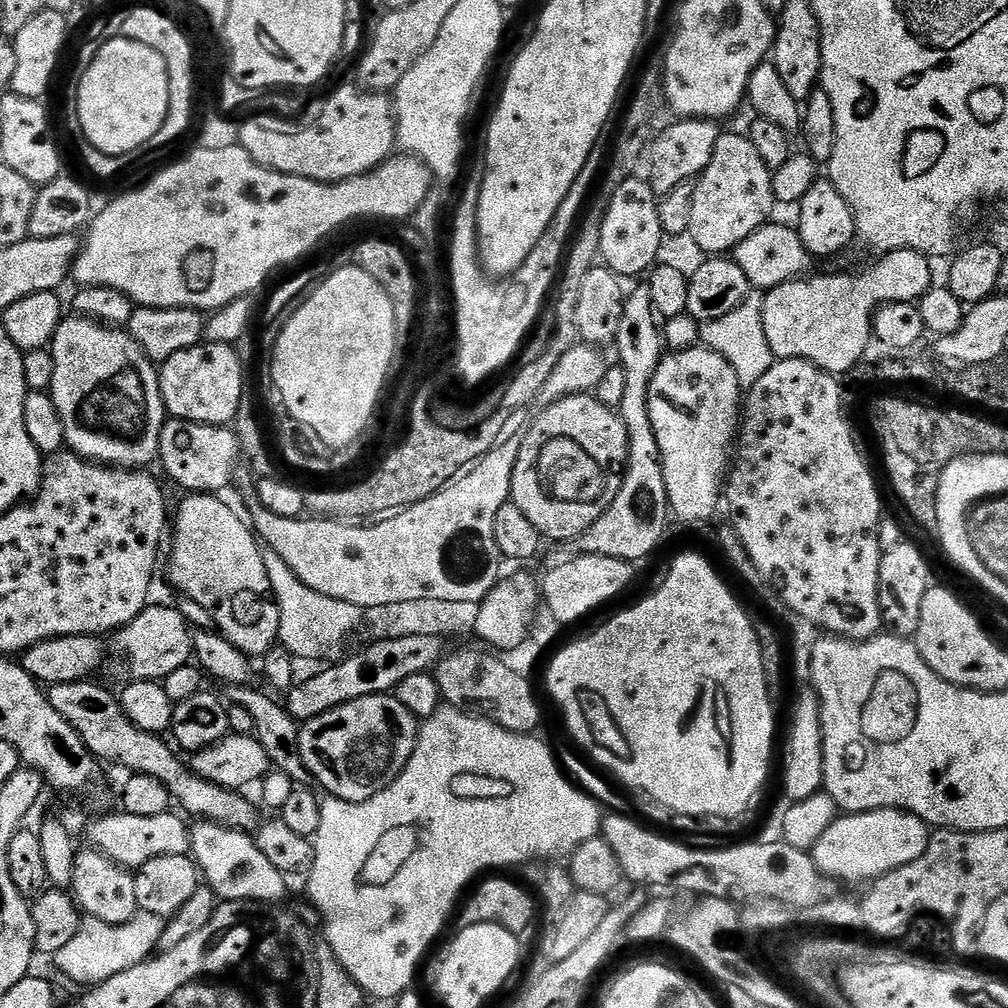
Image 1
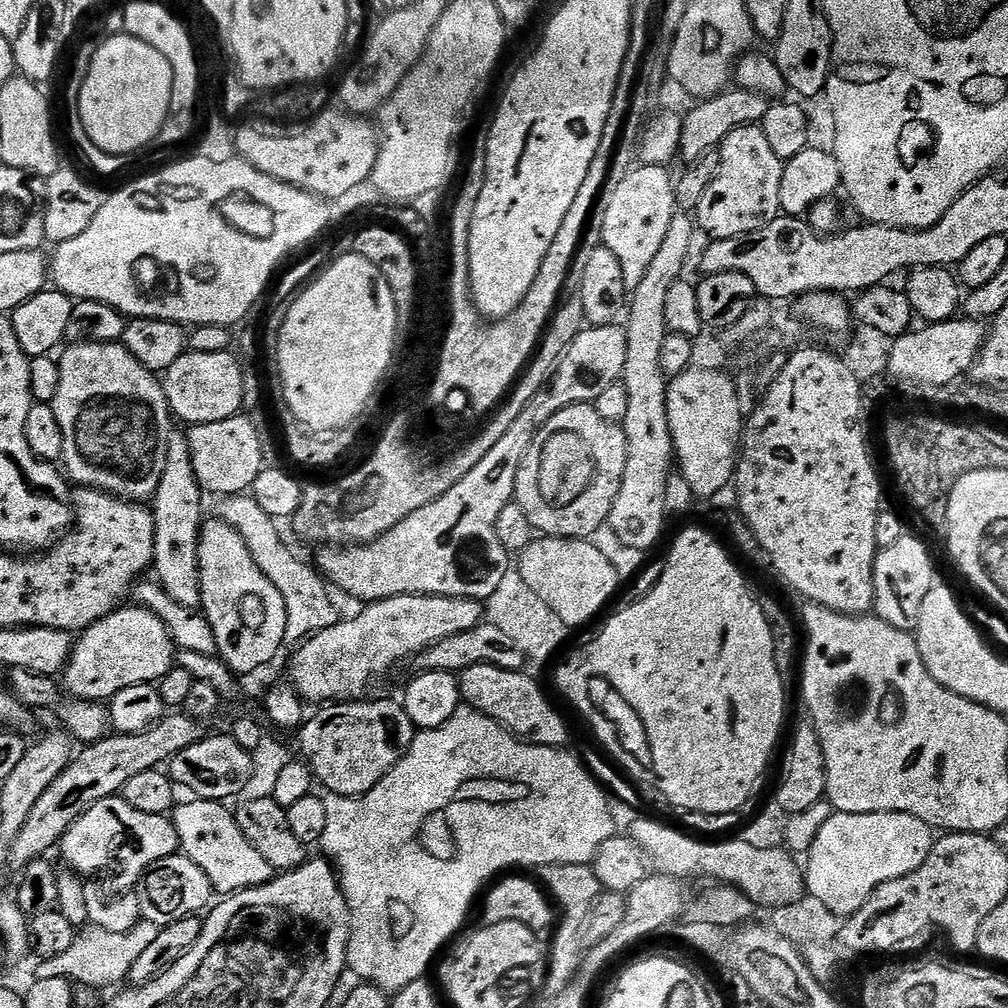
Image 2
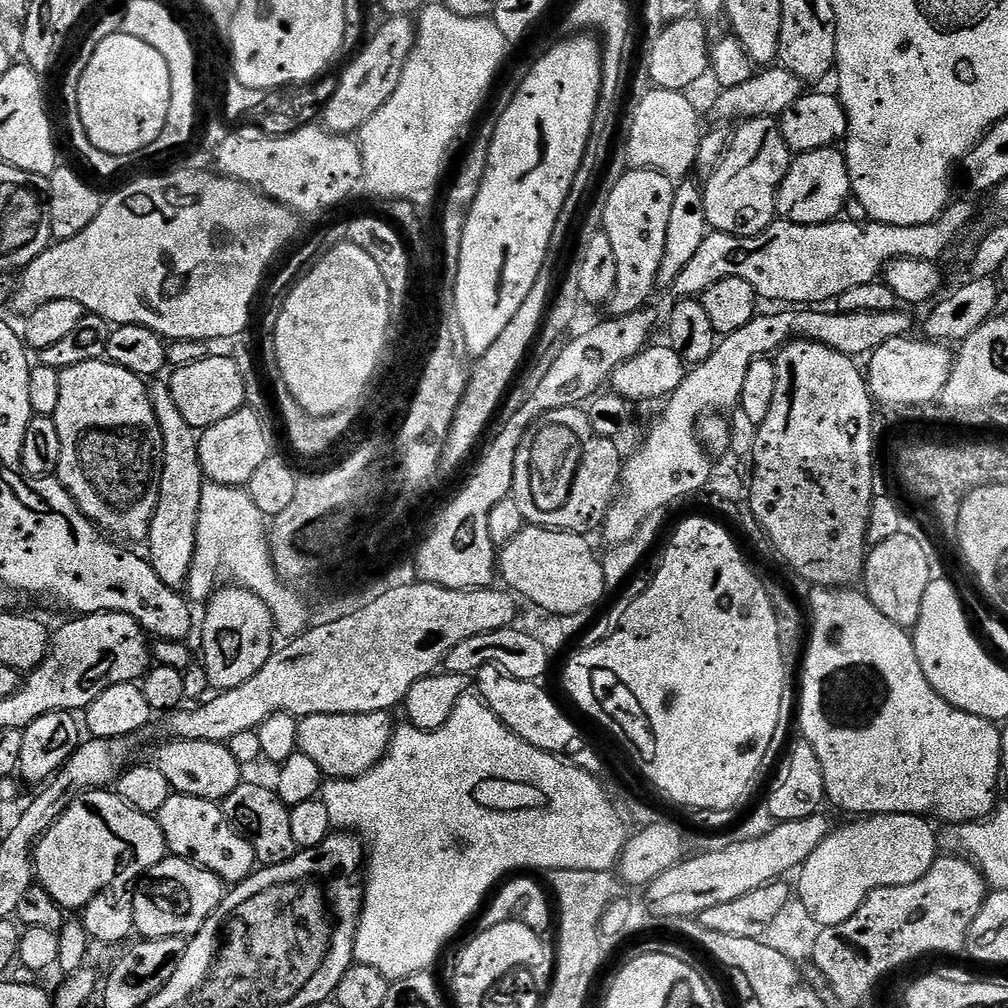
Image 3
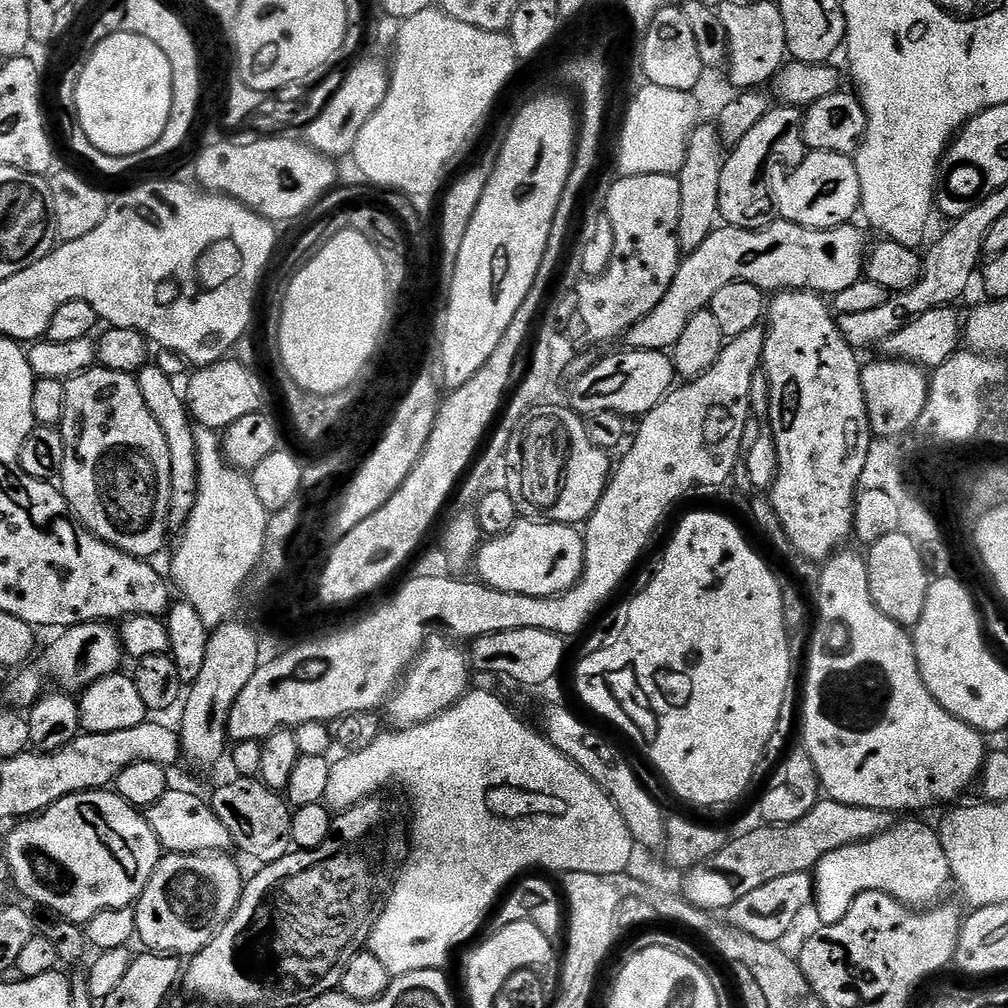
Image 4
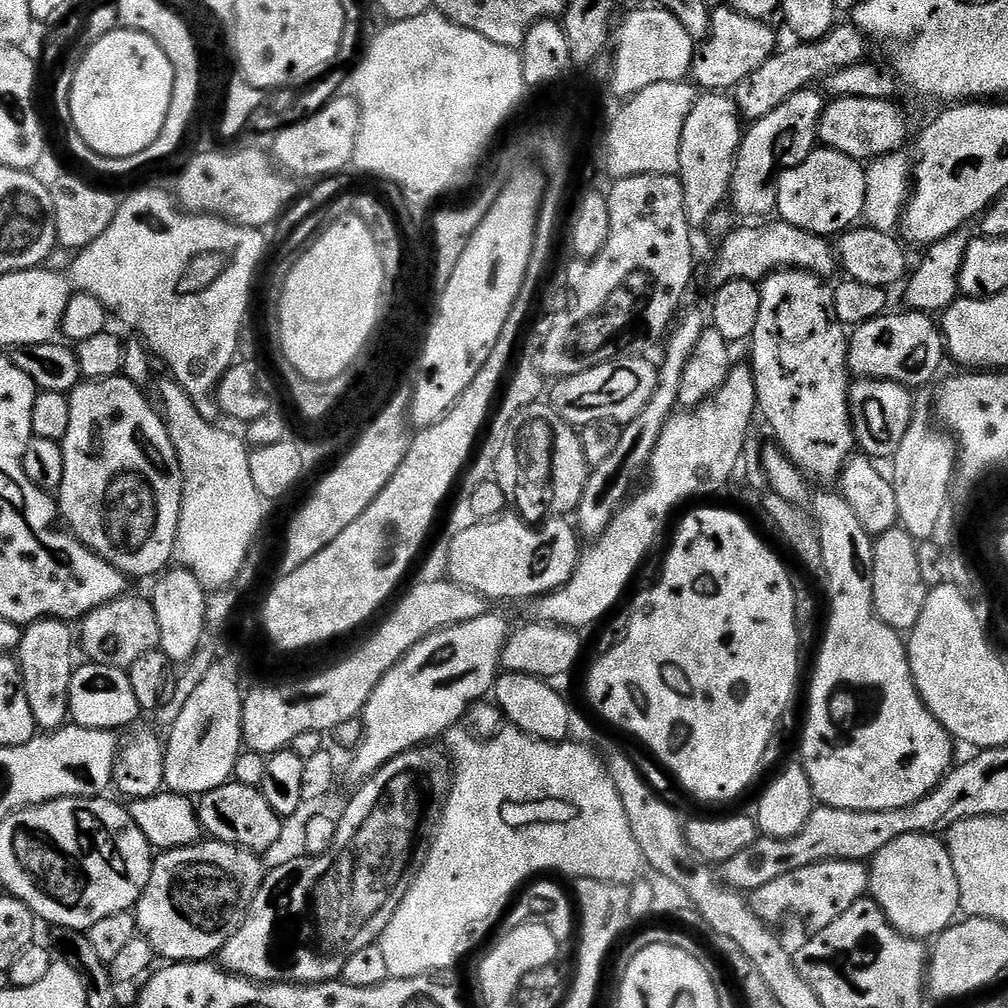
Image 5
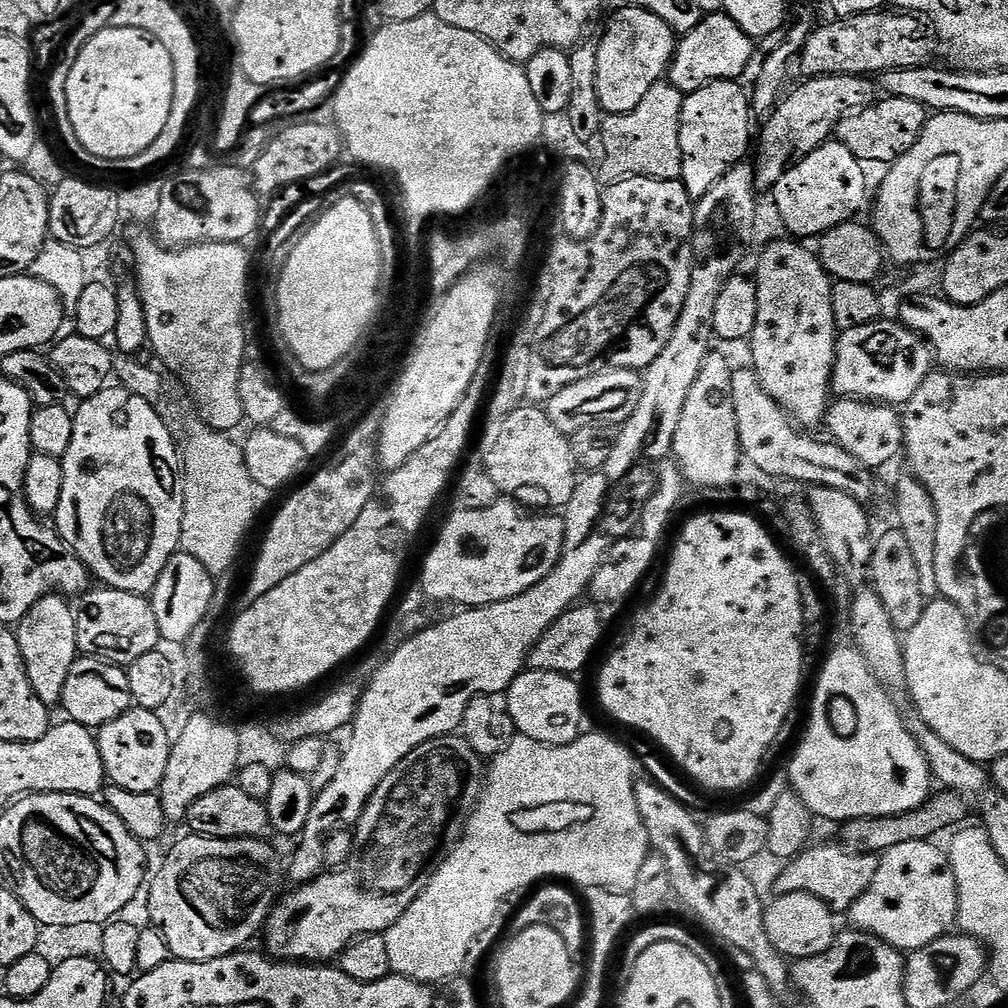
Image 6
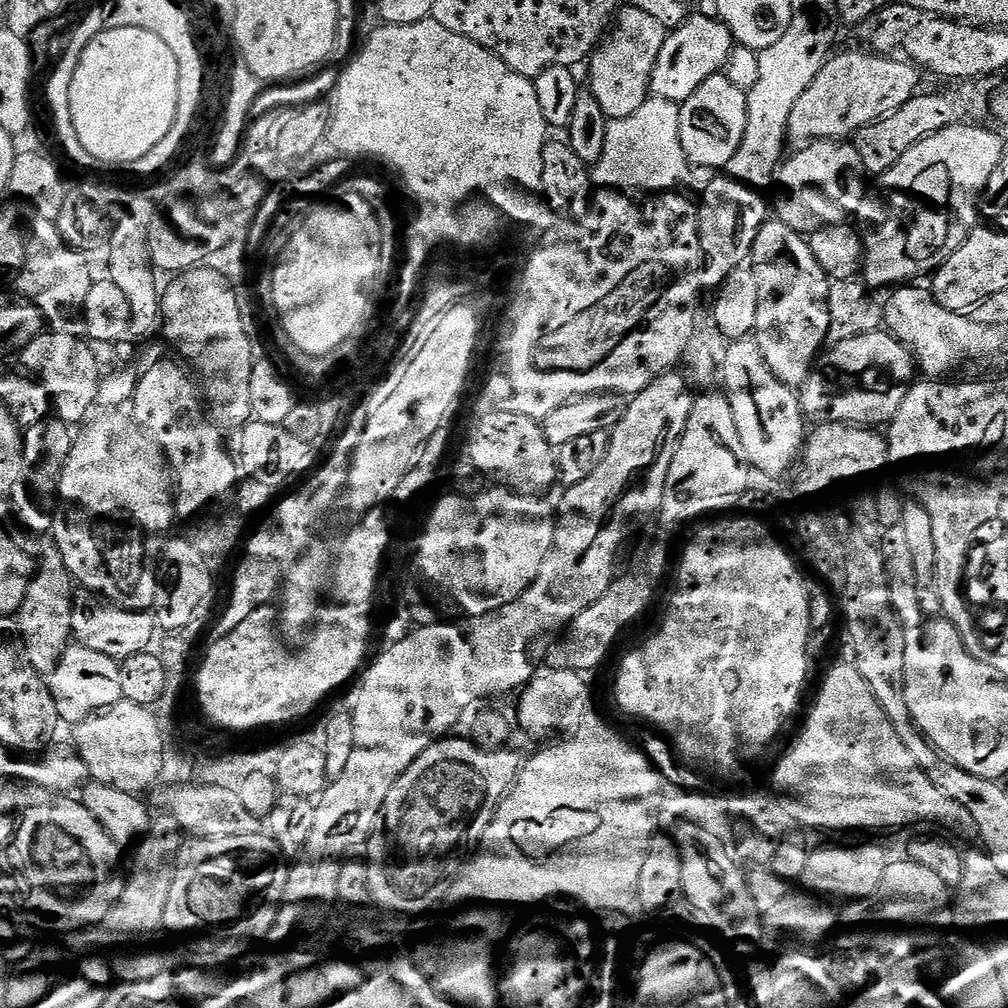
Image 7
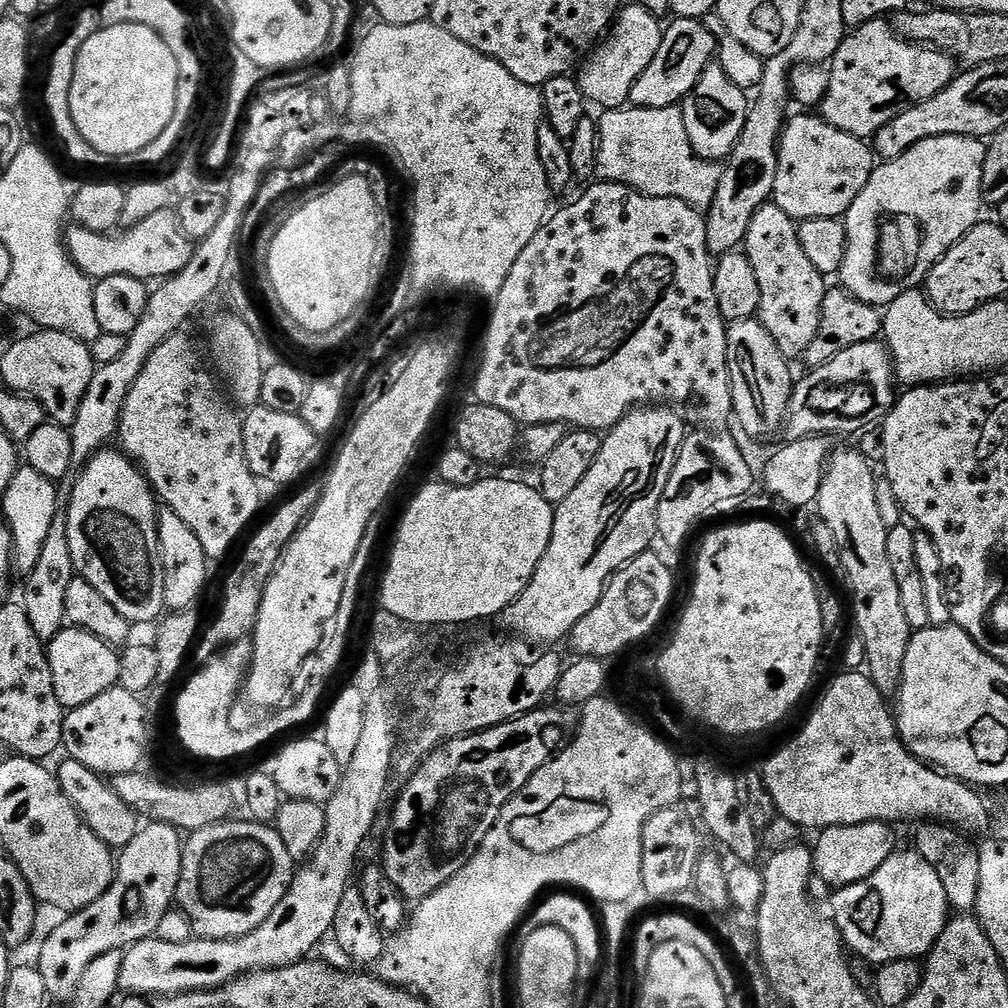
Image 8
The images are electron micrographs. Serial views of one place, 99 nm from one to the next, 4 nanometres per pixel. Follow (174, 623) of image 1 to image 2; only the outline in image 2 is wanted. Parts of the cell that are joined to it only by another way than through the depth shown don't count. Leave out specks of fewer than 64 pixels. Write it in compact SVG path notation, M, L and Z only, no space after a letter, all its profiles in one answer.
M128 607L117 608L106 618L92 623L77 637L73 645L72 656L62 673L63 687L73 699L106 702L130 686L159 682L165 674L175 667L176 647L169 632L165 630L162 620L145 608Z

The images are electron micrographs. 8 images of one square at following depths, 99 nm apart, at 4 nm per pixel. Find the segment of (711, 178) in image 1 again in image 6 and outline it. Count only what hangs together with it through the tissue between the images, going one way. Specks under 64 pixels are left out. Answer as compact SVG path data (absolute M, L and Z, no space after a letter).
M813 76L803 82L805 84L798 85L792 93L789 91L767 113L765 120L768 121L761 132L759 129L758 143L754 148L757 189L775 188L793 161L801 156L808 156L818 146L829 143L843 116L849 116L860 108L869 108L878 96L877 85L863 76Z

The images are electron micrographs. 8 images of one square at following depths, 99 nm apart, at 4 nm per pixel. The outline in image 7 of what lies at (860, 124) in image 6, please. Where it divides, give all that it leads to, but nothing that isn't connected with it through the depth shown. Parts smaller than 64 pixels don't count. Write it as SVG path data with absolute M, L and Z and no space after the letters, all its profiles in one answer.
M966 82L953 87L956 89L950 92L928 92L925 96L917 94L910 98L910 102L906 102L906 106L860 129L854 137L854 143L864 163L865 173L879 174L890 170L890 166L894 166L894 162L898 162L898 158L902 158L902 154L906 154L906 150L910 150L919 140L949 128L951 124L979 121L979 116L989 111L990 100L986 92L984 96L983 90L976 87L980 86Z

